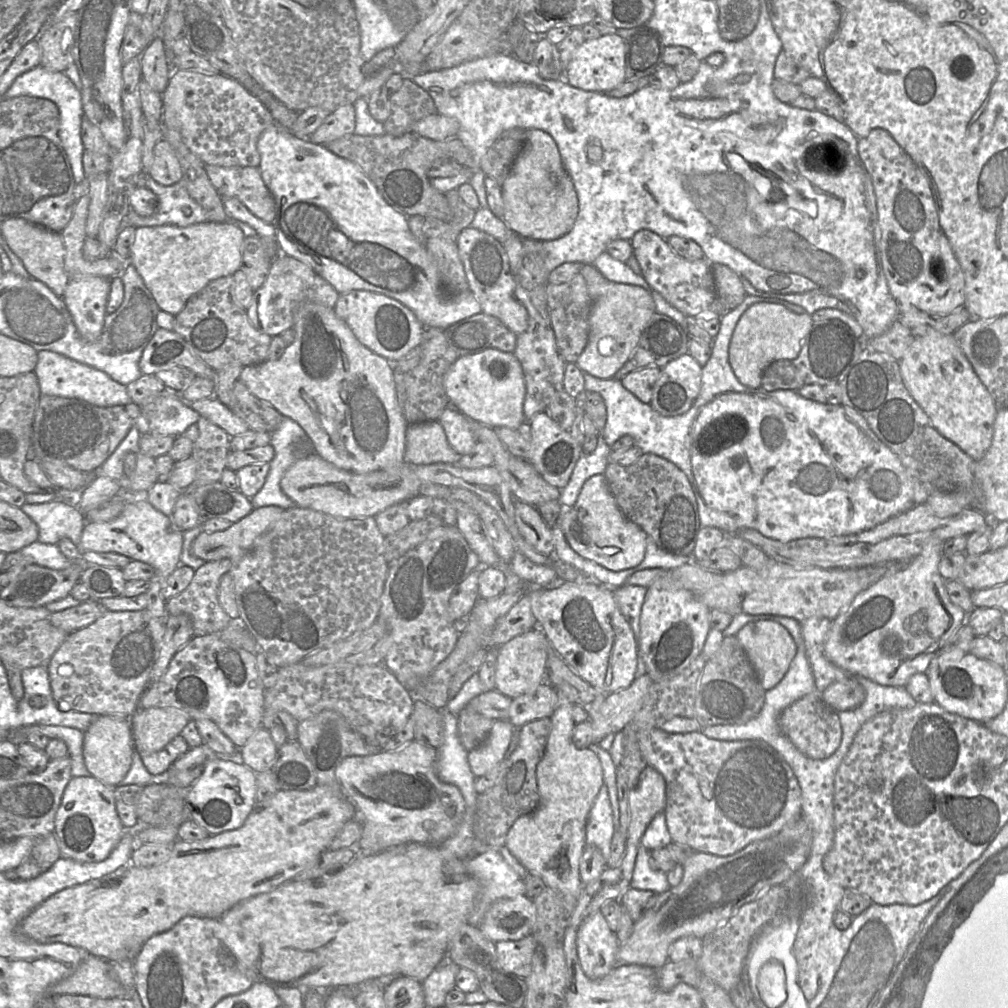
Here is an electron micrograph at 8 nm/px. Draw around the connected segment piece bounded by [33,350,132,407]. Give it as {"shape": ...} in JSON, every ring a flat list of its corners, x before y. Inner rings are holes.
{"shape":[[37,351,38,361,34,369,43,395,77,398,100,407,132,403,126,386,112,379,105,372,77,362,53,351]]}

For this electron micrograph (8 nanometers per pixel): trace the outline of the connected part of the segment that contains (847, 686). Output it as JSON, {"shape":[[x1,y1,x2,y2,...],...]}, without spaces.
{"shape":[[835,682,822,693,822,699,837,712,857,708,865,696,864,687,857,682]]}

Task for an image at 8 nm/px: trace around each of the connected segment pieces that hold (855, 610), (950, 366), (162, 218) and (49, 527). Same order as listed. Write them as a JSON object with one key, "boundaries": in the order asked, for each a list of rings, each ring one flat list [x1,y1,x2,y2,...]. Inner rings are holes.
{"boundaries":[[[931,538,923,547,921,553,909,563,895,567,886,576,867,589,858,593,849,606,831,621,830,628,824,641,824,654,826,658,839,668,855,675,870,679,882,686,904,687,910,677,916,673,925,673,933,657,941,651,951,636,967,621,967,613,954,605,947,594,945,580,939,573,939,561,942,557,943,542,939,538]],[[930,330,915,336,899,362,906,388,934,427,974,461,981,460,991,446,998,409,953,334]],[[148,174,146,187,158,197,157,211,150,216,141,216,130,209,128,225,135,228,161,225,186,227,210,221,207,212,189,195,183,178,175,184,164,186]],[[56,499,41,504,24,504,21,510,38,526,38,541,57,544,62,538,69,538,81,550,81,537,87,523,84,513,69,501]]]}

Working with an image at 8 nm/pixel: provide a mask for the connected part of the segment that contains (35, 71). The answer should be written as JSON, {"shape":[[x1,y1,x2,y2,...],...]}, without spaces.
{"shape":[[40,65,18,76,2,98,9,99,18,96,44,98,57,105,60,114,58,135,69,159,74,179,76,183,80,183,85,179,82,163,85,148,81,139,84,114,80,90,63,72,52,71]]}

